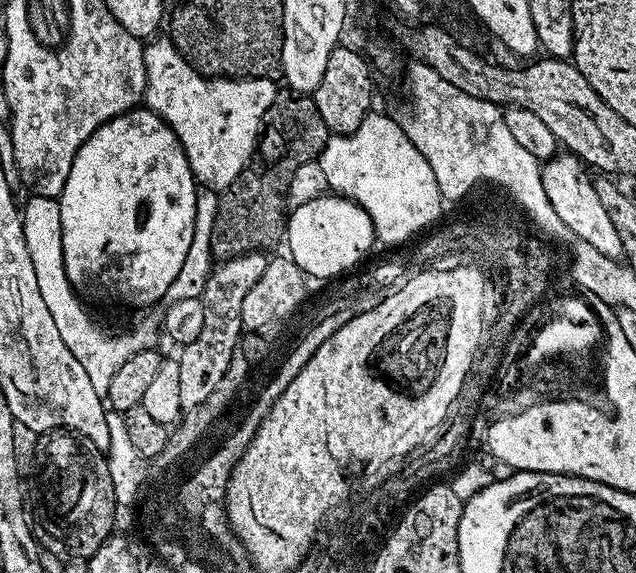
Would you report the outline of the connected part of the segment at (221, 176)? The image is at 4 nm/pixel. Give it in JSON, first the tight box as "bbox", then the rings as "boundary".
{"bbox":[144,38,278,194],"boundary":[[[153,38],[145,44],[145,65],[147,66],[147,86],[144,107],[156,112],[167,121],[171,130],[179,138],[185,151],[187,162],[193,171],[193,178],[202,189],[214,188],[217,194],[224,192],[244,168],[249,167],[255,156],[257,137],[261,131],[263,114],[277,97],[278,85],[272,79],[260,76],[254,80],[234,80],[232,78],[210,78],[197,72],[177,53],[177,47],[168,38]]]}

